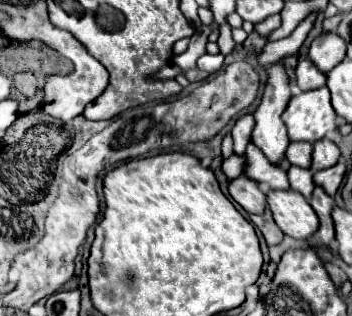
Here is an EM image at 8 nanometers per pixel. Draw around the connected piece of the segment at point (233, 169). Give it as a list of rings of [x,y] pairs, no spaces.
[[[233,153],[231,157],[223,159],[223,173],[225,173],[229,179],[235,179],[235,177],[239,177],[239,175],[243,173],[243,165],[245,165],[245,157]]]

